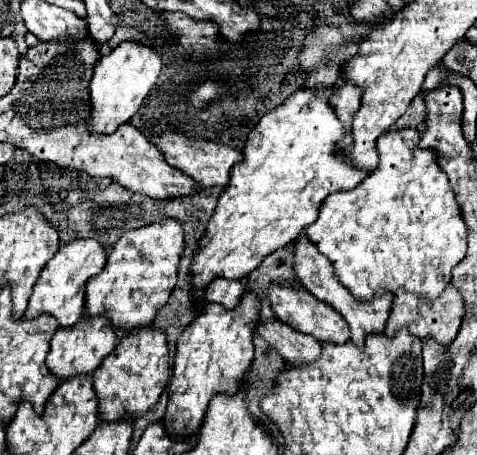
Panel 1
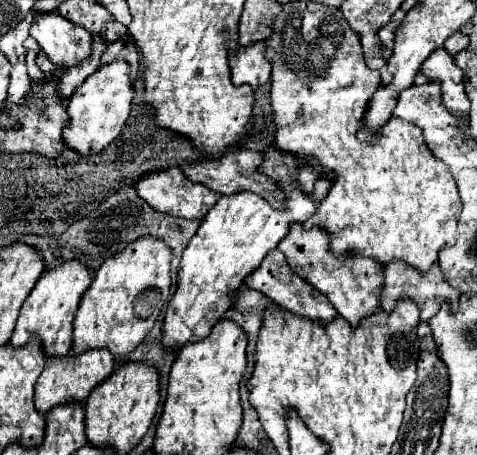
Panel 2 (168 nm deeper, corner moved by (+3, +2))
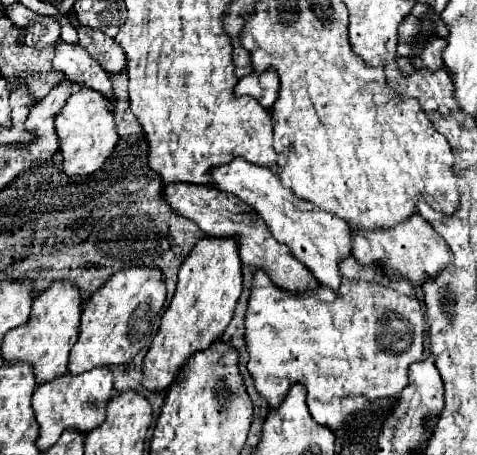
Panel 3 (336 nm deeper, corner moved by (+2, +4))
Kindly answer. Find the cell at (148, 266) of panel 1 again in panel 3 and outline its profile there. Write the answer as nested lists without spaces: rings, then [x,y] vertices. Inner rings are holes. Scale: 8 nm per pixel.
[[[148,266],[124,268],[112,274],[106,284],[96,290],[84,304],[80,336],[70,350],[70,374],[82,374],[96,366],[130,364],[134,356],[144,348],[146,340],[154,332],[158,312],[164,308],[166,282],[162,272]]]

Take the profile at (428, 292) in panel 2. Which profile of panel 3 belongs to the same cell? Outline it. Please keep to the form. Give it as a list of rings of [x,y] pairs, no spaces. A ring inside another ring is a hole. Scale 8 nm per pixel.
[[[420,214],[410,216],[402,226],[394,226],[392,230],[358,230],[352,228],[354,232],[354,258],[362,266],[378,266],[392,282],[396,280],[408,280],[412,288],[420,288],[426,280],[436,278],[438,272],[452,262],[452,250],[446,246],[444,238],[436,234],[436,230],[420,218]]]

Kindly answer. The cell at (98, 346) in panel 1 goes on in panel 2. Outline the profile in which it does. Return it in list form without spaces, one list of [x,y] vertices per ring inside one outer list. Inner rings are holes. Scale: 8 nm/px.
[[[89,350],[81,356],[63,356],[63,358],[49,358],[45,364],[45,370],[41,372],[37,384],[35,384],[35,408],[47,418],[47,412],[59,404],[71,404],[71,402],[85,402],[93,388],[97,388],[109,374],[113,374],[113,356],[109,350]]]

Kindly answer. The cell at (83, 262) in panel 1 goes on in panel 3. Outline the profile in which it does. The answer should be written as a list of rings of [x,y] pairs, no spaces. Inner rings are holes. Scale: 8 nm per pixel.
[[[58,280],[52,282],[40,296],[34,298],[32,314],[26,324],[10,330],[4,336],[2,356],[4,360],[26,360],[34,366],[34,374],[38,384],[56,378],[68,370],[68,354],[76,344],[80,330],[80,314],[82,314],[82,298],[78,286],[74,282]]]

